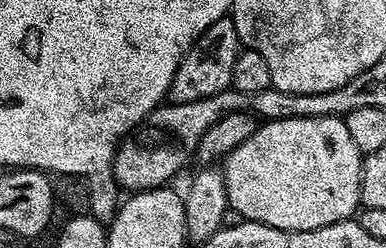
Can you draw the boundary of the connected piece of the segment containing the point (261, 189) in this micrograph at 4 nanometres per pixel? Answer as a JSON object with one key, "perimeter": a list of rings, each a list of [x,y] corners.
{"perimeter":[[[339,116],[286,118],[261,123],[256,133],[242,142],[222,160],[228,207],[238,210],[245,220],[274,226],[287,232],[318,230],[334,222],[353,219],[360,203],[360,175],[364,165],[358,146],[350,138]]]}

